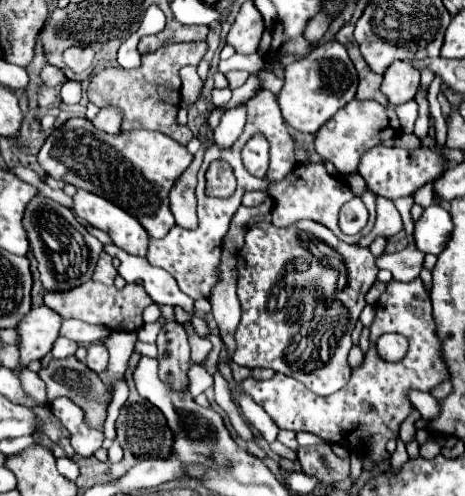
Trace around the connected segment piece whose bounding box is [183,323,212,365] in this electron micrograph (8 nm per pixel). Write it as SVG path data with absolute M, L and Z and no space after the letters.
M183 323L188 333L188 340L191 347L192 362L199 365L204 365L204 361L212 349L212 344L207 338L202 338L193 332L191 323Z

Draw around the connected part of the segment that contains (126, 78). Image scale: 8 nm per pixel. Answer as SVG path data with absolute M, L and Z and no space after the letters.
M195 41L195 43L177 43L177 45L165 45L157 49L155 53L142 56L142 63L139 69L123 69L123 67L109 67L91 77L87 95L89 101L95 103L97 107L105 105L117 105L117 107L131 107L123 109L123 113L135 119L135 123L123 123L123 129L151 129L165 133L169 137L175 137L181 145L187 145L193 133L189 127L179 127L175 117L179 111L179 101L181 101L181 79L179 79L179 69L185 65L199 65L199 61L207 53L207 41Z

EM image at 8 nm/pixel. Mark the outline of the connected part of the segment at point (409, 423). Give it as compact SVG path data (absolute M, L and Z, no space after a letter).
M413 407L410 415L405 419L405 421L401 424L399 429L399 436L401 440L407 444L416 435L416 428L414 427L414 423L421 418L419 411Z

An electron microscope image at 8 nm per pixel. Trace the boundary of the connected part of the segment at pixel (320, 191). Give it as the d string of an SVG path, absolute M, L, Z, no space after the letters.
M311 161L301 163L301 165L297 163L297 167L291 169L291 171L287 173L287 177L283 177L281 181L273 181L273 183L271 183L271 189L267 189L267 193L269 193L269 197L271 197L273 203L275 203L273 209L271 209L271 223L273 223L275 227L287 227L287 225L293 225L293 223L301 221L301 219L313 219L313 221L317 221L317 223L329 227L341 241L345 241L345 243L357 243L361 237L365 237L365 235L373 229L373 223L375 223L375 195L373 195L371 191L367 191L367 193L363 195L363 203L365 203L365 207L367 207L367 211L369 211L369 223L367 223L367 227L365 227L361 233L351 235L351 237L345 235L345 233L339 229L339 225L337 225L339 209L341 209L347 201L353 199L353 193L351 193L351 189L347 187L345 181L341 181L339 177L331 177L331 175L325 171L325 165L323 165L323 163L311 163Z

